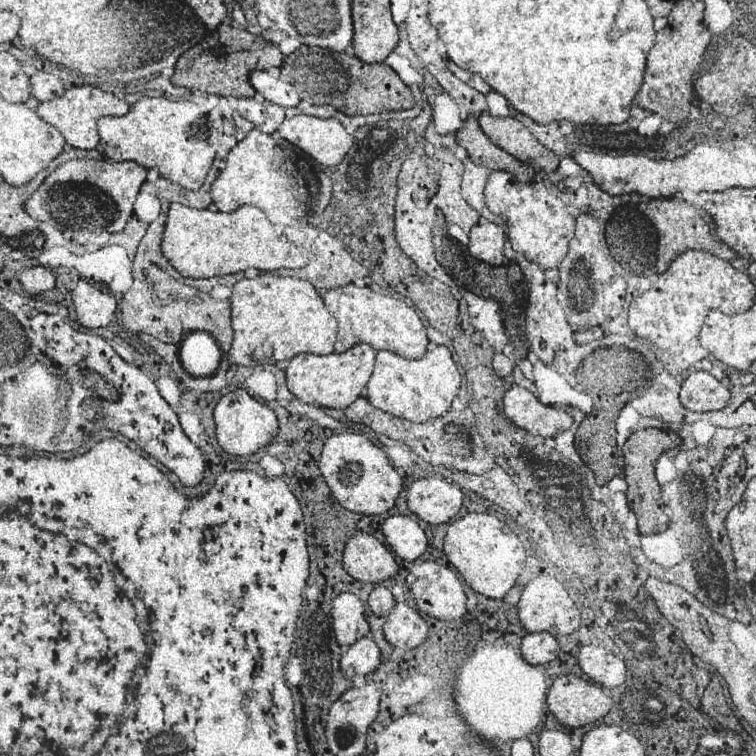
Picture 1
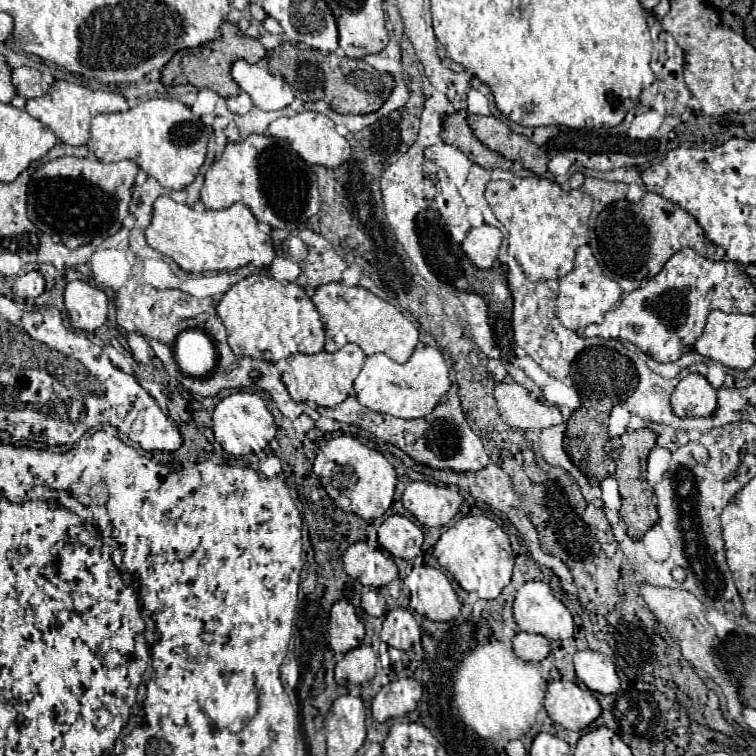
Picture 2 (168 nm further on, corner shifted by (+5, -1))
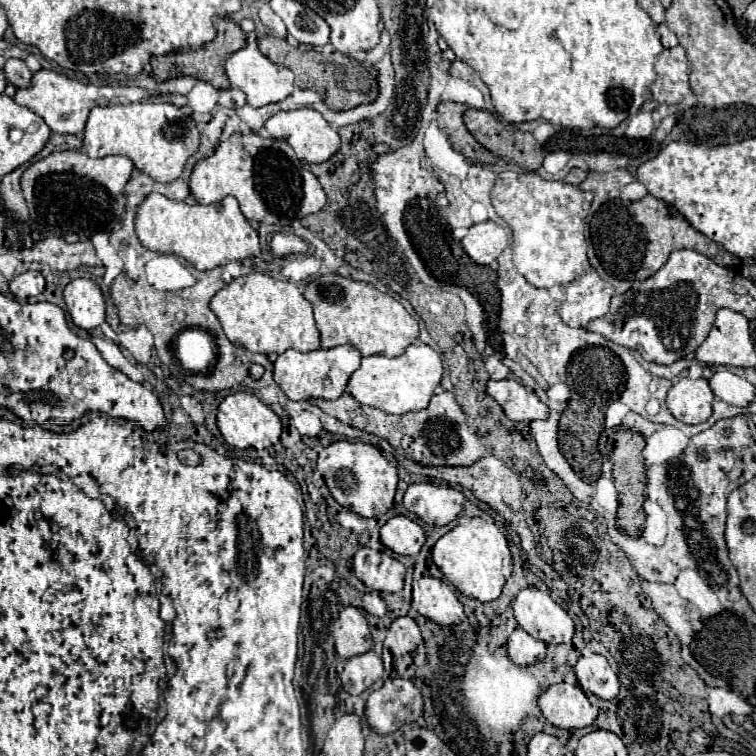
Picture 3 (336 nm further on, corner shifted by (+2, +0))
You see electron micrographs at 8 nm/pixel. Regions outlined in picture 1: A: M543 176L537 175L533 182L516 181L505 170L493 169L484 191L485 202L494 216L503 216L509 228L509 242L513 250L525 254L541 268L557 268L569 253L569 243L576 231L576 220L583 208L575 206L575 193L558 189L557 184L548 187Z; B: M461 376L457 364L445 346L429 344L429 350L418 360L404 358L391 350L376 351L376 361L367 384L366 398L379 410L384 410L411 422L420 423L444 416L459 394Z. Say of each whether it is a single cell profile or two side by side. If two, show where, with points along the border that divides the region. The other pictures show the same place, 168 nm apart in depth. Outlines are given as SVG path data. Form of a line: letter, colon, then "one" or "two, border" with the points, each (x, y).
A: one
B: one

